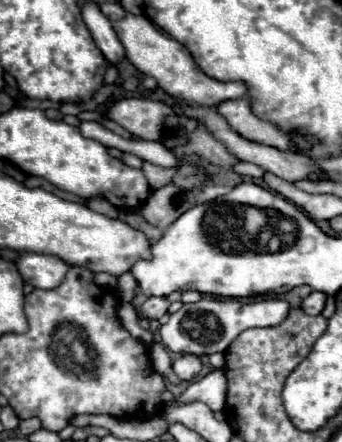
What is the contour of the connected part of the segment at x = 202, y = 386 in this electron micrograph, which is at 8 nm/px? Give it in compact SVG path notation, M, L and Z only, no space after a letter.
M212 370L202 380L192 382L182 396L178 396L174 402L166 402L168 406L176 404L188 404L188 402L204 402L212 412L222 411L226 407L227 379L222 370Z

